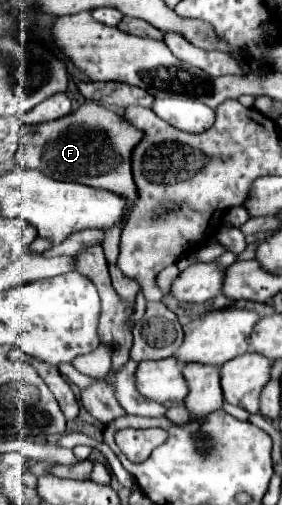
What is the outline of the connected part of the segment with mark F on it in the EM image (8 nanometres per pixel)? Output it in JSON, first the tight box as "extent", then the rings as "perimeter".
{"extent":[16,103,142,199],"perimeter":[[[86,103],[66,119],[24,127],[16,161],[22,167],[38,169],[54,179],[72,179],[136,199],[138,193],[130,175],[130,147],[134,147],[138,139],[142,139],[142,135],[138,135],[134,127],[126,127],[122,117],[96,103]]]}

